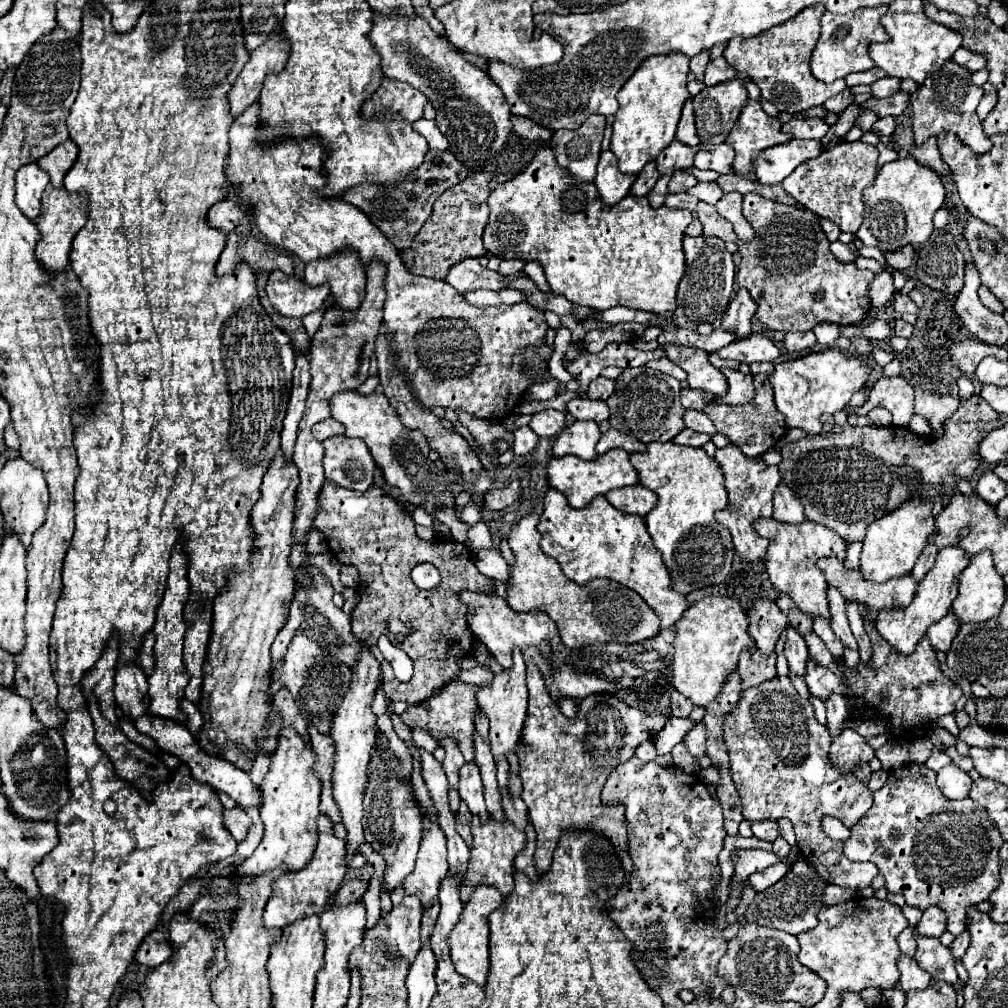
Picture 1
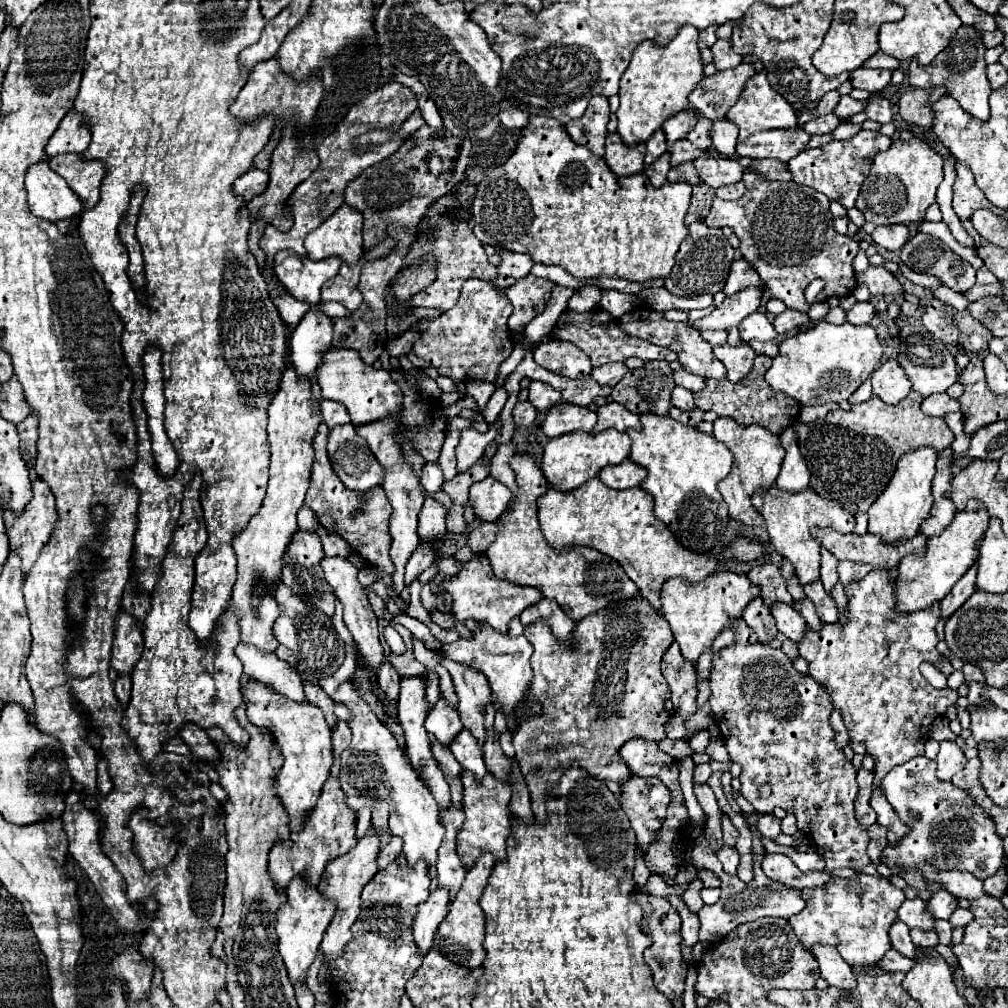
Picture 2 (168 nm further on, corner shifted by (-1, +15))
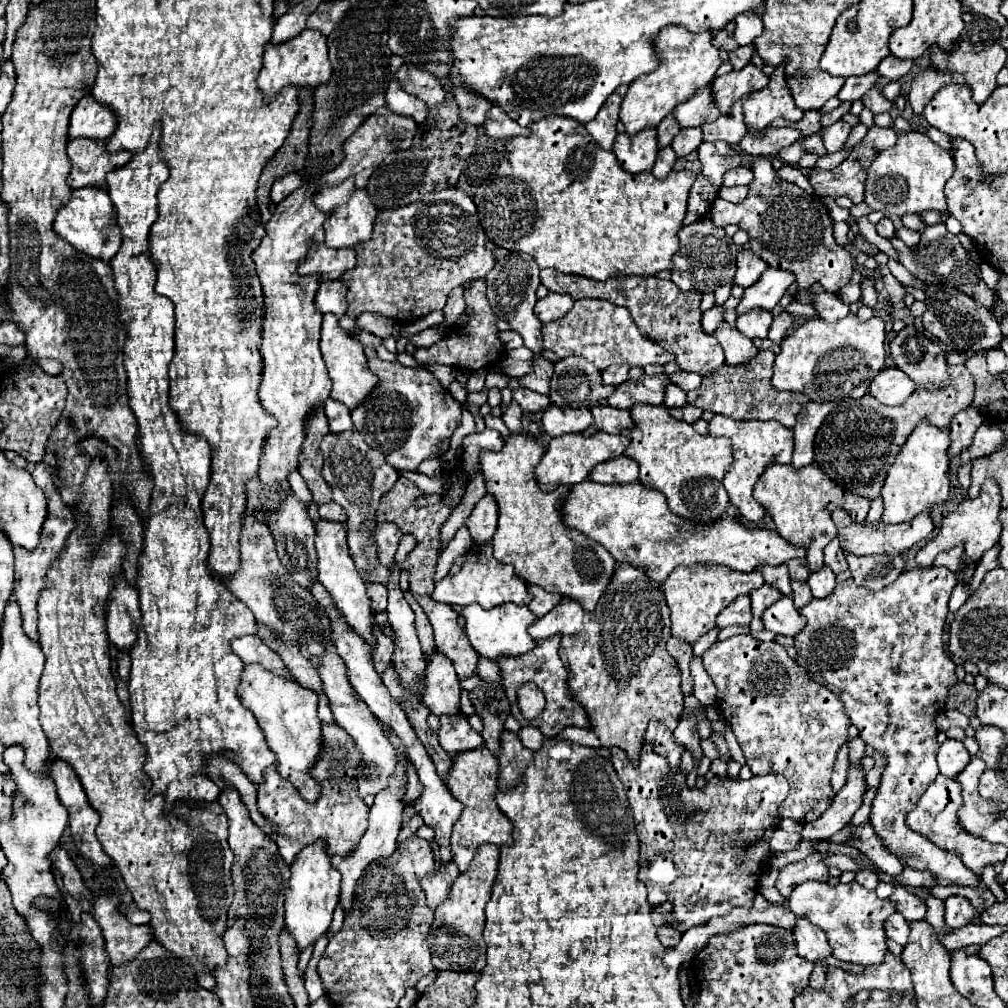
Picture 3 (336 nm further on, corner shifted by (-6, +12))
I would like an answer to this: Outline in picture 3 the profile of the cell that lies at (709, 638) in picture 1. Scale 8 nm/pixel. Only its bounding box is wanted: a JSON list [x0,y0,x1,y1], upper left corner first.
[664,566,764,644]

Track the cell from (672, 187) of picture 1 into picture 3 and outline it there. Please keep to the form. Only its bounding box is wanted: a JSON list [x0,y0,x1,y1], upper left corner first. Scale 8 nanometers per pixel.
[672,128,702,158]

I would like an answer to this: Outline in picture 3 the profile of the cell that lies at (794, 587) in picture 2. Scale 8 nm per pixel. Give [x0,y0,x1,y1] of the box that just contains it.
[786,558,810,582]

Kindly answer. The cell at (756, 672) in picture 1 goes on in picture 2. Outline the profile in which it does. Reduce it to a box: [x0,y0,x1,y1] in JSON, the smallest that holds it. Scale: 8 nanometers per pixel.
[743,597,777,643]

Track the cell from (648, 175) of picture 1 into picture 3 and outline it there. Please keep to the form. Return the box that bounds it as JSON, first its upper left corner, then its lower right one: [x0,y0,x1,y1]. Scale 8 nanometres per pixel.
[656,114,680,148]

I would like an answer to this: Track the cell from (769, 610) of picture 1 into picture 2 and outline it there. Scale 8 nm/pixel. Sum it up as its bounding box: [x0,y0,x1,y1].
[749,563,793,605]

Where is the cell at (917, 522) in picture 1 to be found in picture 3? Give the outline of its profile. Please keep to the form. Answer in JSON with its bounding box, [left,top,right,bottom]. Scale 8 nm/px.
[882,422,950,524]

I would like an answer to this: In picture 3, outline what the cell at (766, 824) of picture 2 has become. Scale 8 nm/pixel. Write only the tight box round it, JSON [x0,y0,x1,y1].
[768,828,800,852]

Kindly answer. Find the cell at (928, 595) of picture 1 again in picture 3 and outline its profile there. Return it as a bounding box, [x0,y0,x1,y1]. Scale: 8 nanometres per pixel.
[916,480,1002,572]

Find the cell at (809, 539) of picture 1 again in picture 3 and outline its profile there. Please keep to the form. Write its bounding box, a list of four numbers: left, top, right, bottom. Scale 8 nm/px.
[754,464,870,572]

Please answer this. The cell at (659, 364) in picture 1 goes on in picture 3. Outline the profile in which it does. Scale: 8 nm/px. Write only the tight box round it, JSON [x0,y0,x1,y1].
[542,298,674,372]

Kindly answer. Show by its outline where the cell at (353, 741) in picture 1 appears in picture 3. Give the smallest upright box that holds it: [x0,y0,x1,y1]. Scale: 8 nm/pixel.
[316,520,376,646]

